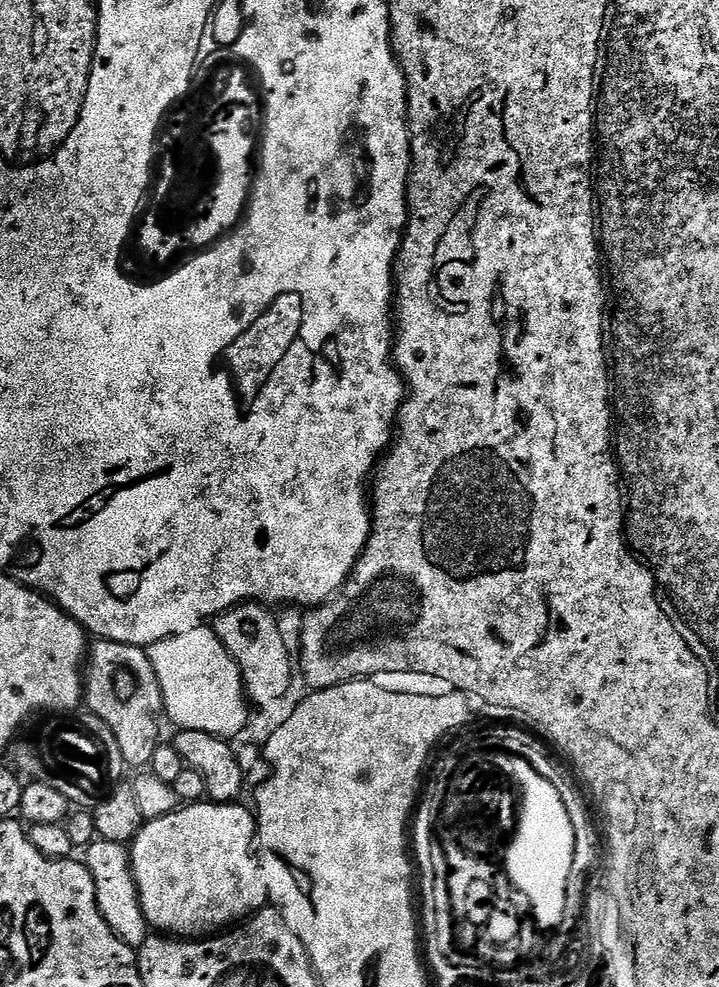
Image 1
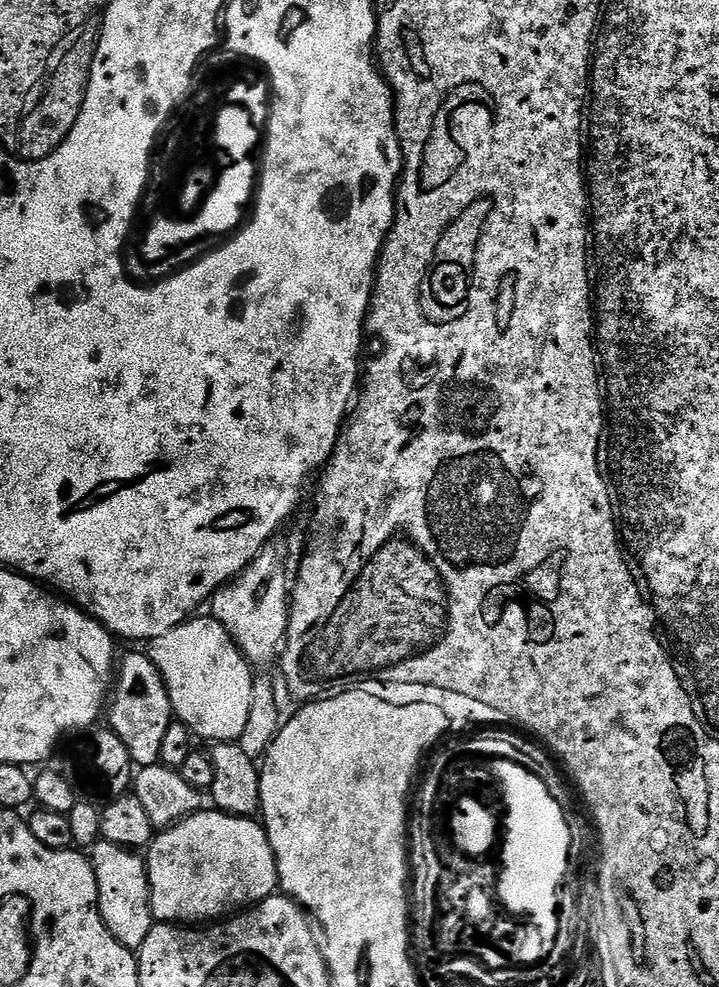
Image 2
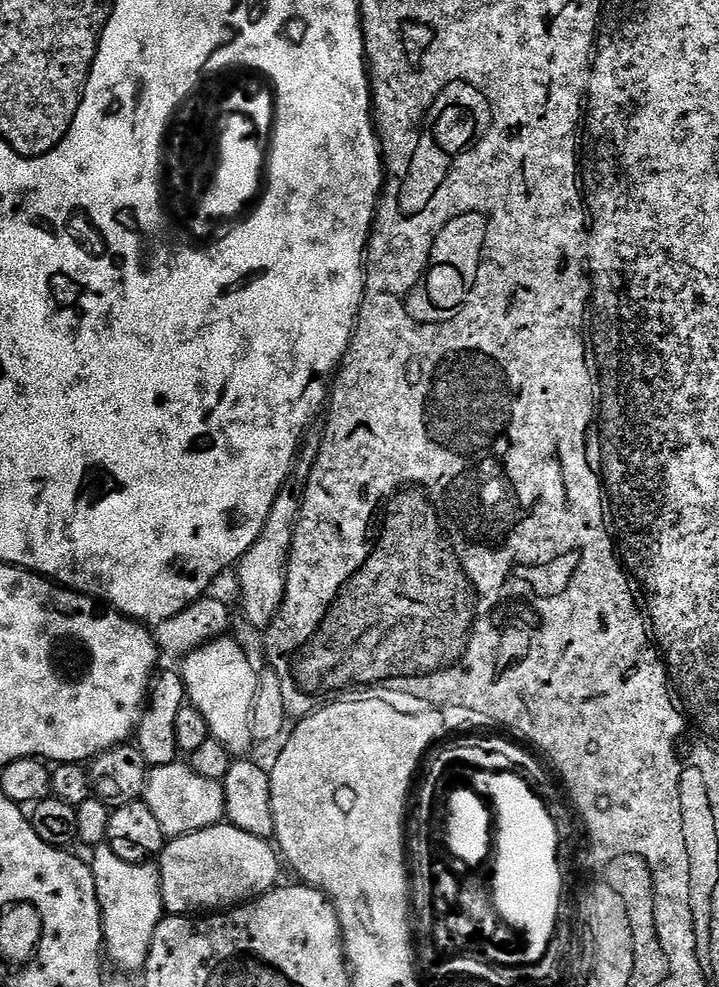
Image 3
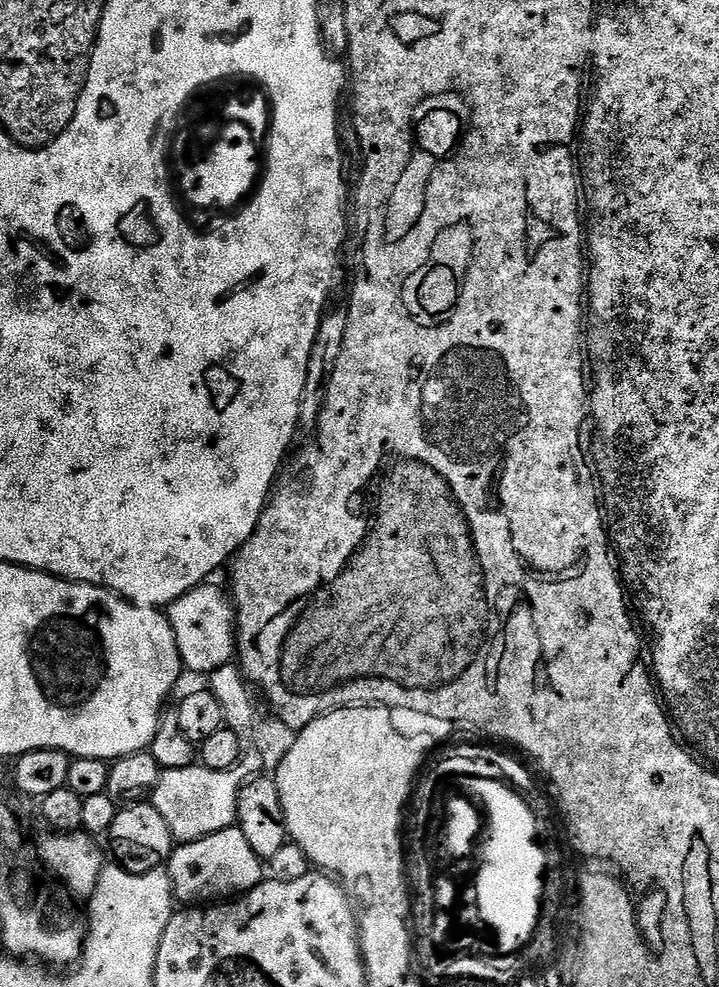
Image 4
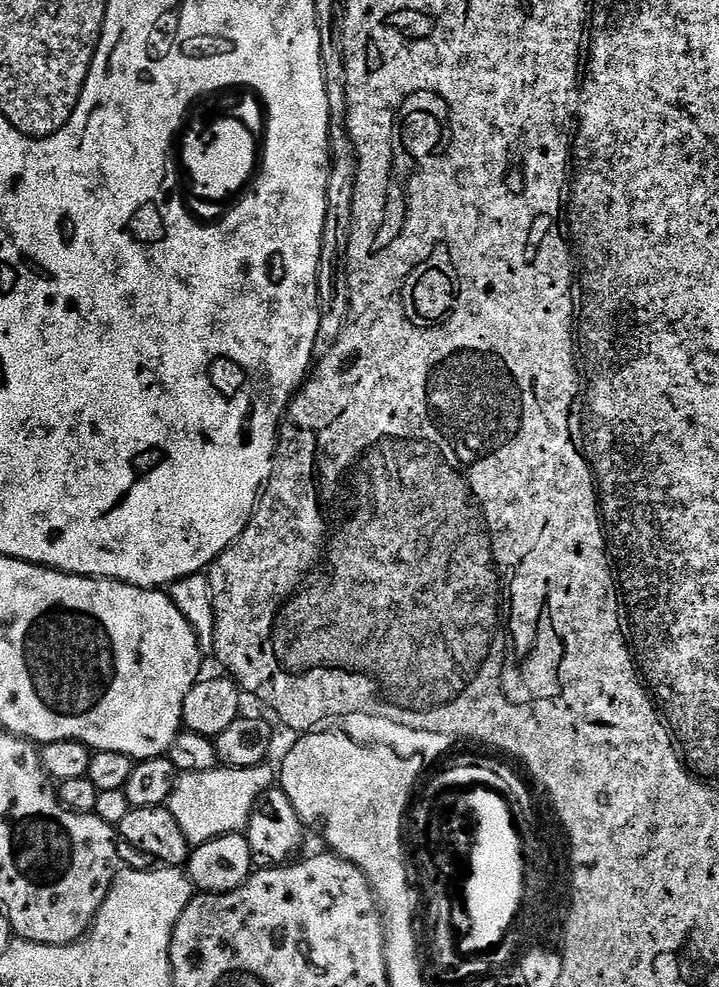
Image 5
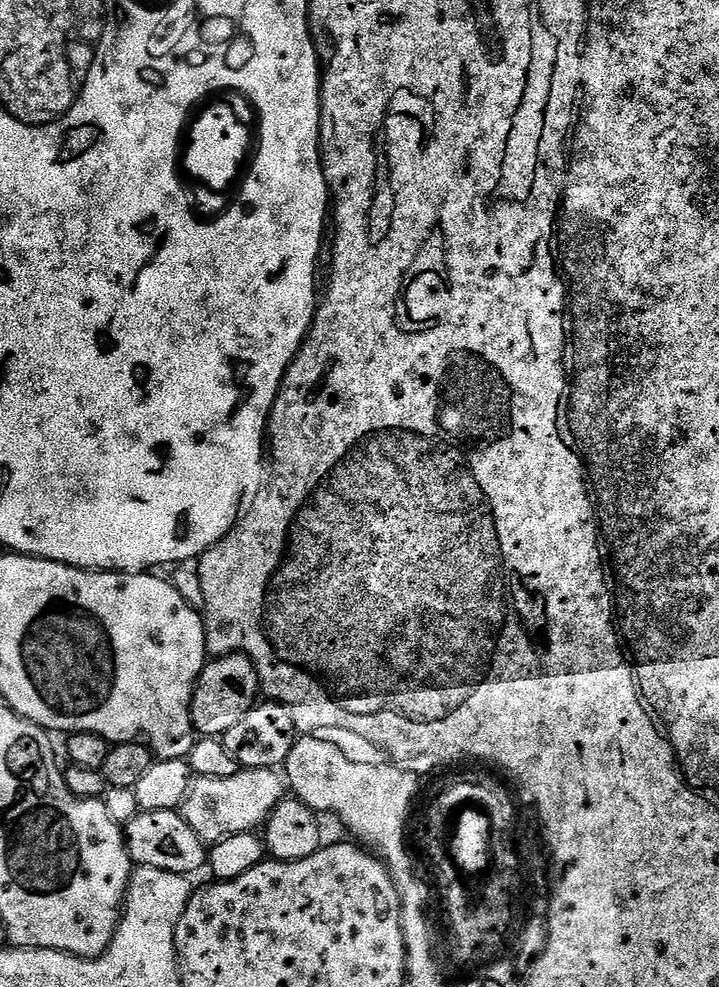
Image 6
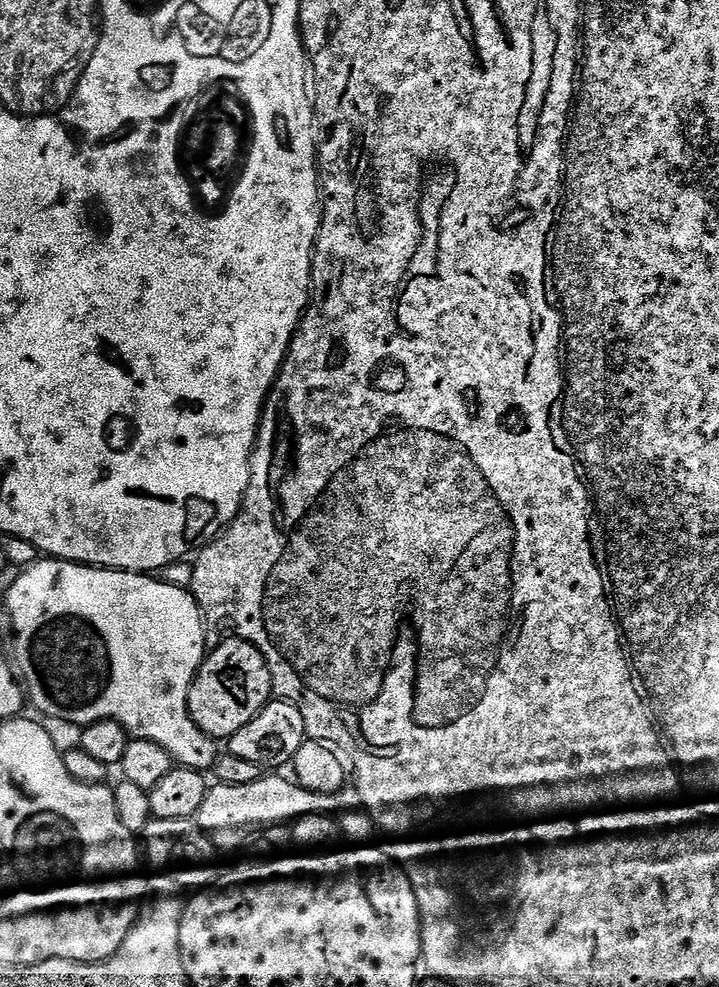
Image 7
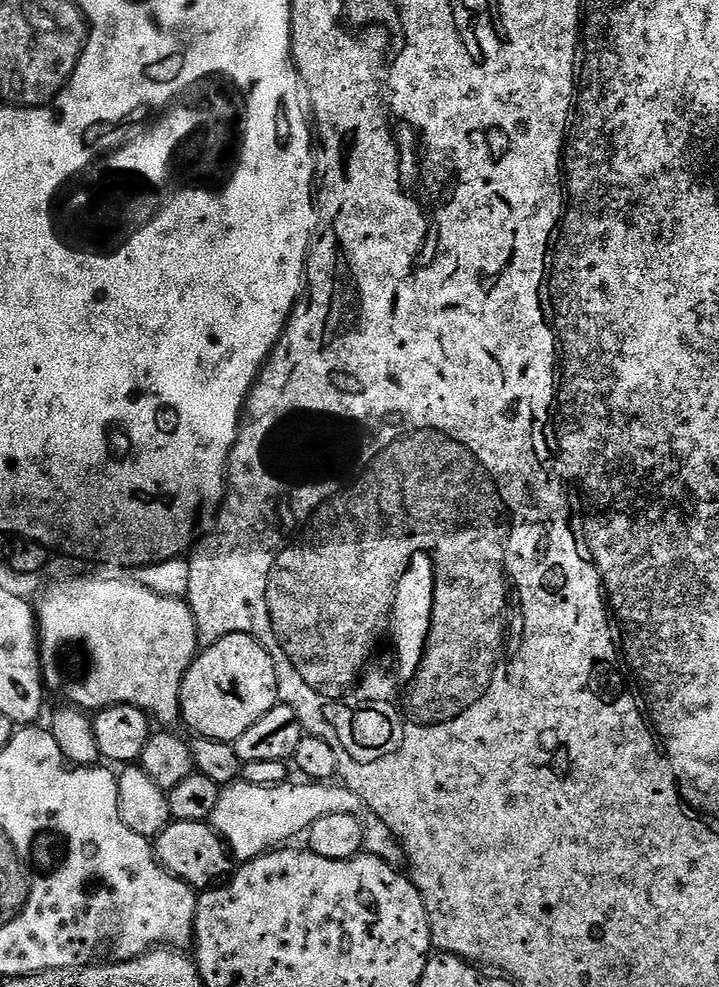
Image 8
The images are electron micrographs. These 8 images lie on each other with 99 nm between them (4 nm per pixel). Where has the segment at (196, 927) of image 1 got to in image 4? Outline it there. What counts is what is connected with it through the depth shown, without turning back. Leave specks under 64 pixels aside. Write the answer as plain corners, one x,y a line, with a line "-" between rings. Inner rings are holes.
236,826
210,834
198,842
179,845
166,864
172,880
172,895
184,906
193,902
220,902
225,898
239,897
265,879
264,868
258,854
250,850
246,834
242,834

